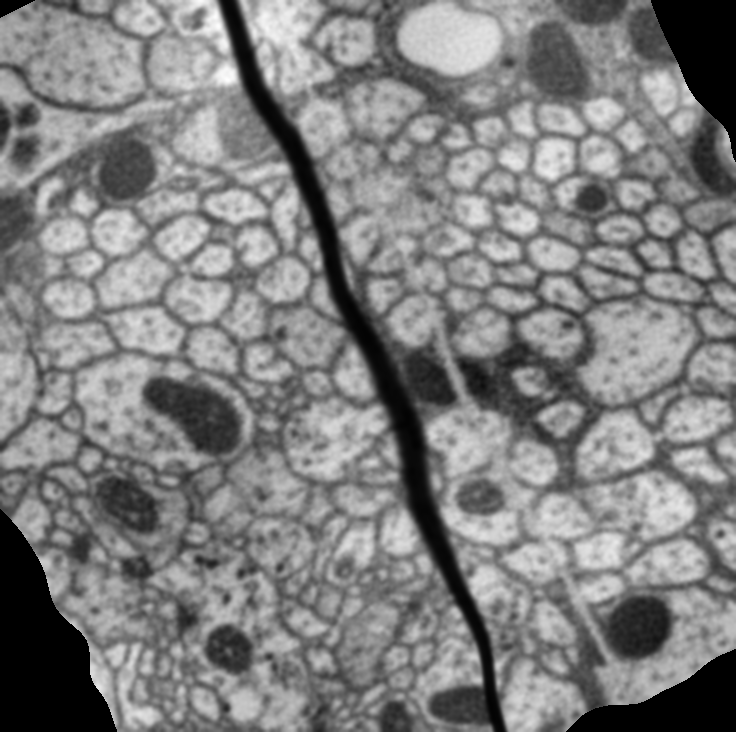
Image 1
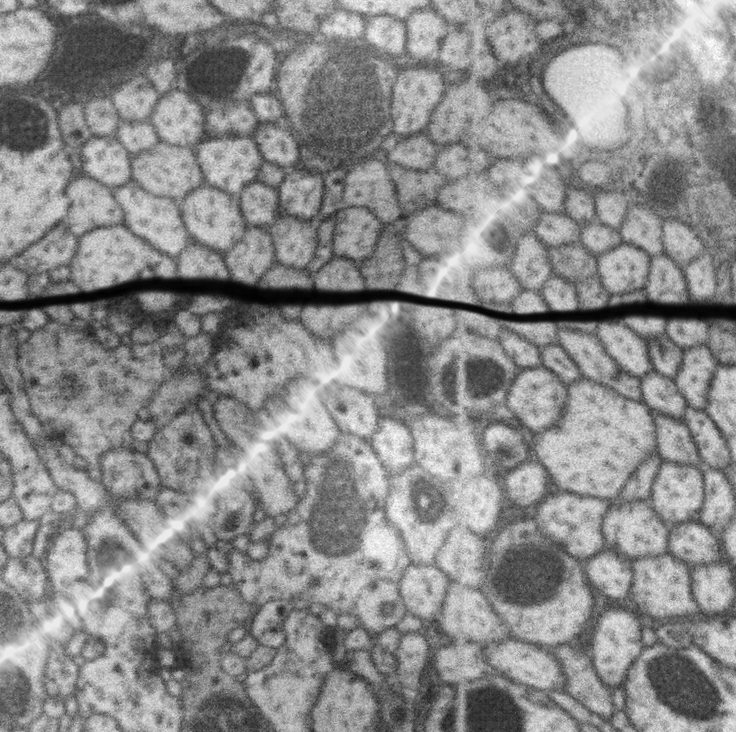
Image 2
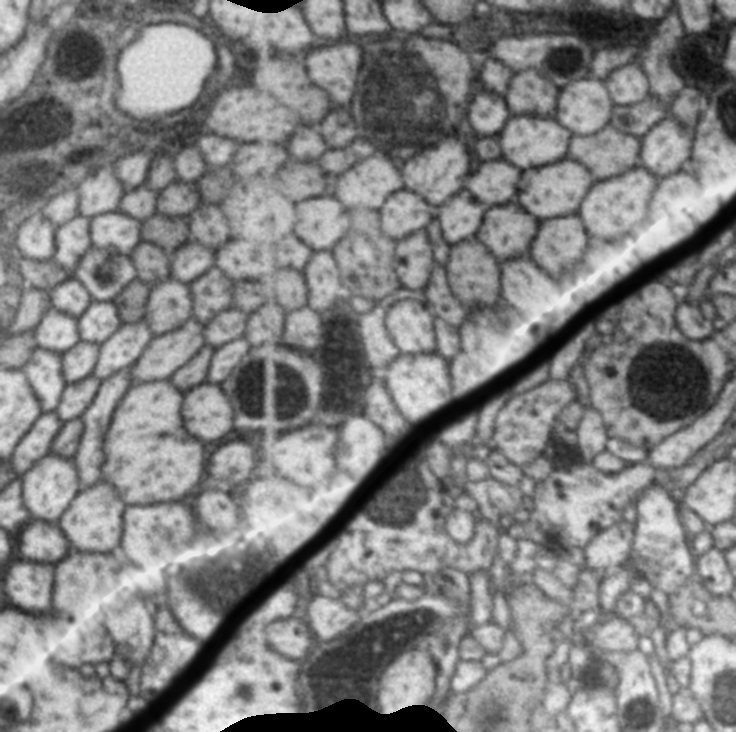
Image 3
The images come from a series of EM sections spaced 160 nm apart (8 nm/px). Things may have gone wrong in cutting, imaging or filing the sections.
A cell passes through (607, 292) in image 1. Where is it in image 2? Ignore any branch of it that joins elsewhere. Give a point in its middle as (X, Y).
(593, 364)

